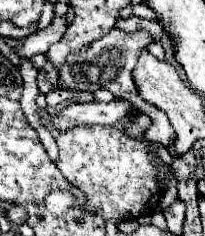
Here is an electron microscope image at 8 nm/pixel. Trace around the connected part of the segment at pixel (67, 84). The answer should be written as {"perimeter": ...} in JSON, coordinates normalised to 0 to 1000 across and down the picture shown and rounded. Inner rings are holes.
{"perimeter":[[[546,123],[537,140],[517,140],[498,165],[449,174],[420,208],[380,216],[380,225],[341,225],[322,267],[293,292],[283,343],[302,377],[341,377],[341,386],[478,386],[478,377],[527,377],[556,394],[556,411],[605,411],[624,428],[673,436],[683,403],[663,394],[663,360],[644,343],[644,292],[673,258],[673,233],[702,199],[722,199],[722,182],[741,174],[741,157],[722,157],[722,140],[683,131],[683,140],[605,140],[585,123]]]}

